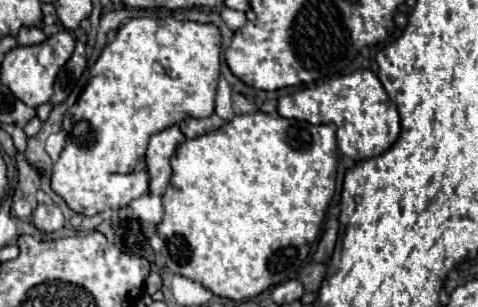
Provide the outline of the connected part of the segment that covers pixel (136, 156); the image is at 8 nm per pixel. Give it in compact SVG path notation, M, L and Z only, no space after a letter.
M132 18L128 20L126 24L122 24L122 28L118 30L116 38L102 50L98 62L94 64L92 68L92 80L88 82L86 90L82 92L82 96L78 98L78 102L66 112L64 116L64 132L66 132L66 146L58 158L58 162L54 164L54 170L52 170L52 190L56 194L60 194L68 206L74 210L74 212L80 212L80 214L86 214L86 216L94 216L106 208L122 208L126 204L130 204L132 200L140 198L142 194L146 194L149 190L149 176L146 170L145 158L146 148L148 148L148 140L152 134L172 126L174 122L182 122L186 120L188 116L194 116L194 118L206 118L214 112L214 96L216 96L216 86L218 86L218 78L220 78L220 52L222 52L222 46L220 46L220 30L218 26L214 24L198 24L198 22L180 22L172 34L174 34L174 42L170 46L164 46L158 42L156 34L158 34L160 26L158 26L158 20L152 20L152 18Z

